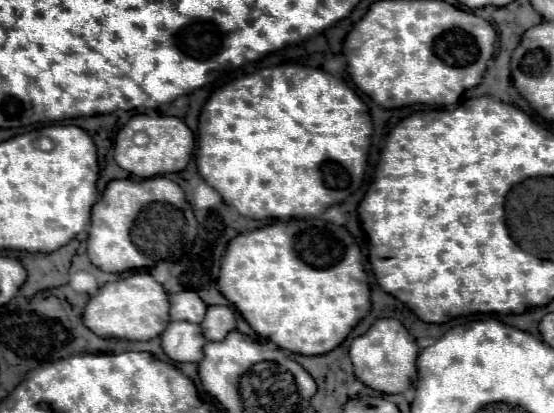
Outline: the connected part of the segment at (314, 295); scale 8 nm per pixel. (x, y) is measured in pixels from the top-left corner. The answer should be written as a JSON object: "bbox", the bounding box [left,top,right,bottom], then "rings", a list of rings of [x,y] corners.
{"bbox":[217,219,371,355],"rings":[[[289,219],[287,223],[273,223],[237,235],[227,245],[217,283],[221,293],[239,309],[255,333],[299,355],[323,355],[333,351],[371,307],[360,248],[345,227],[321,219]]]}

